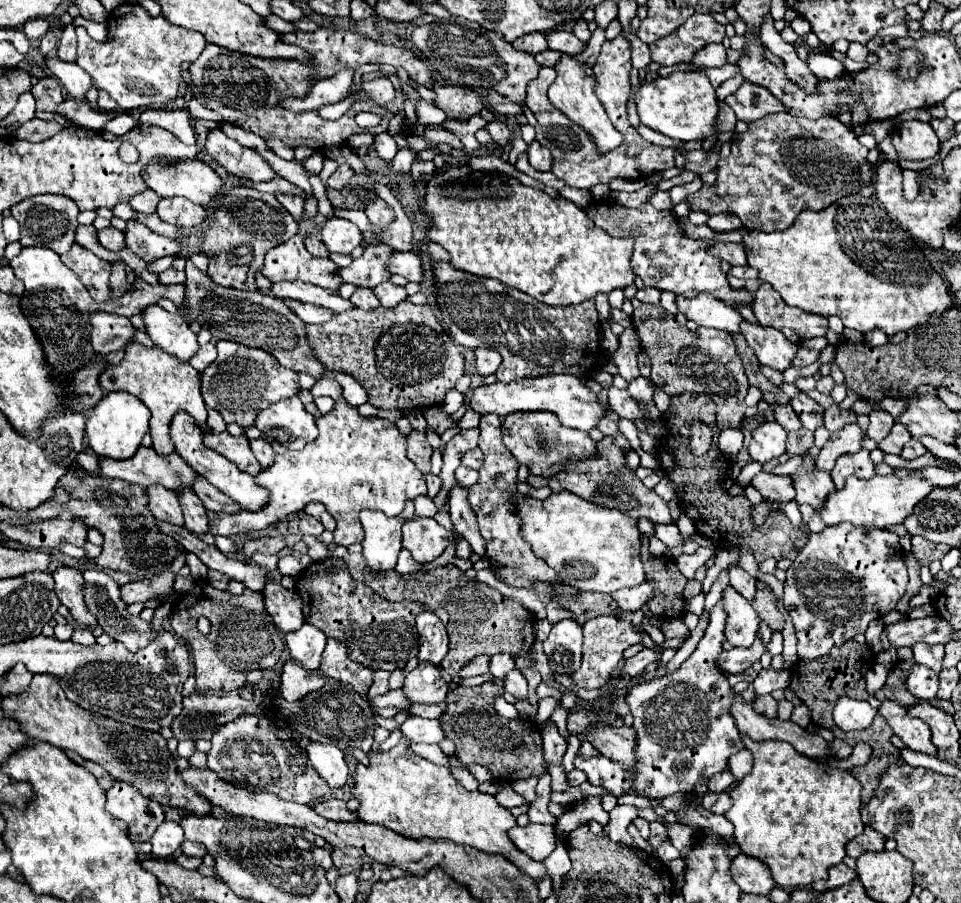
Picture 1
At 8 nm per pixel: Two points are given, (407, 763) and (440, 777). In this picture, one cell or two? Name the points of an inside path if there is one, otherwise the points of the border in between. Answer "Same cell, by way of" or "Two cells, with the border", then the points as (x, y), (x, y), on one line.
Same cell, by way of (427, 773)

